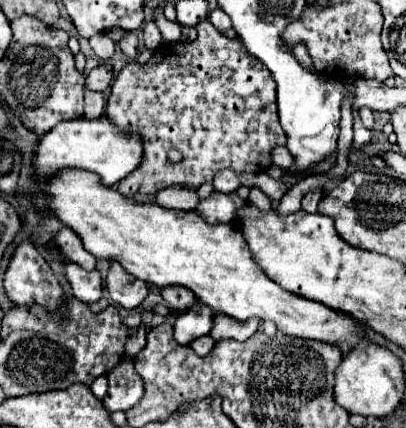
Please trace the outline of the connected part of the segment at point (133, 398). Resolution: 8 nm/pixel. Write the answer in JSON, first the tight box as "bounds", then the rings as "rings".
{"bounds":[103,360,143,412],"rings":[[[131,360],[119,362],[107,374],[107,382],[109,382],[109,390],[103,398],[105,410],[109,410],[109,412],[129,410],[131,406],[135,406],[141,400],[143,382],[141,382],[141,378],[137,378]]]}

